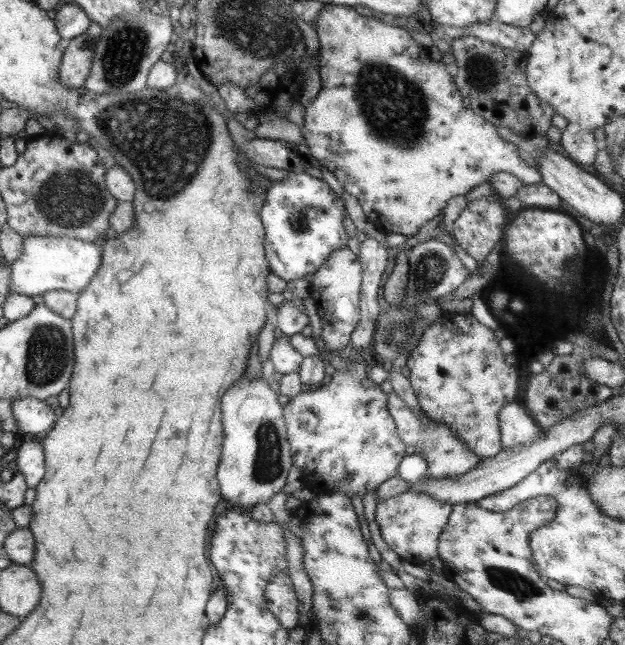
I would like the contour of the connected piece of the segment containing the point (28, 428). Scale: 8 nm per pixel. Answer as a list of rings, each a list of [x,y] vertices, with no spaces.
[[[31,396],[9,399],[12,415],[18,425],[18,430],[25,434],[37,434],[51,430],[56,421],[53,408],[45,401],[37,400]]]

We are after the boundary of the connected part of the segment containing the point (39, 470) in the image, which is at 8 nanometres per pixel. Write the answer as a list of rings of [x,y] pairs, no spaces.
[[[25,441],[16,449],[17,469],[21,472],[27,488],[35,488],[43,479],[45,460],[40,441]]]

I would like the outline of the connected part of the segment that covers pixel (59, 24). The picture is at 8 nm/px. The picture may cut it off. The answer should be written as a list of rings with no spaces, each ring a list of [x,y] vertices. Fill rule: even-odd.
[[[61,3],[56,11],[51,14],[51,19],[64,43],[85,32],[91,24],[81,8],[70,4]]]

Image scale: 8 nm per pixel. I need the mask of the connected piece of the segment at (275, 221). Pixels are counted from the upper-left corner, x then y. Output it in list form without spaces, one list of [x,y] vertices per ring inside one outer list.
[[[303,172],[287,173],[285,179],[269,183],[264,193],[264,203],[259,211],[259,218],[264,226],[265,260],[269,264],[269,270],[275,276],[289,282],[303,279],[305,274],[317,271],[333,251],[347,249],[348,236],[343,226],[346,210],[341,196],[333,193],[322,178],[315,178]]]

